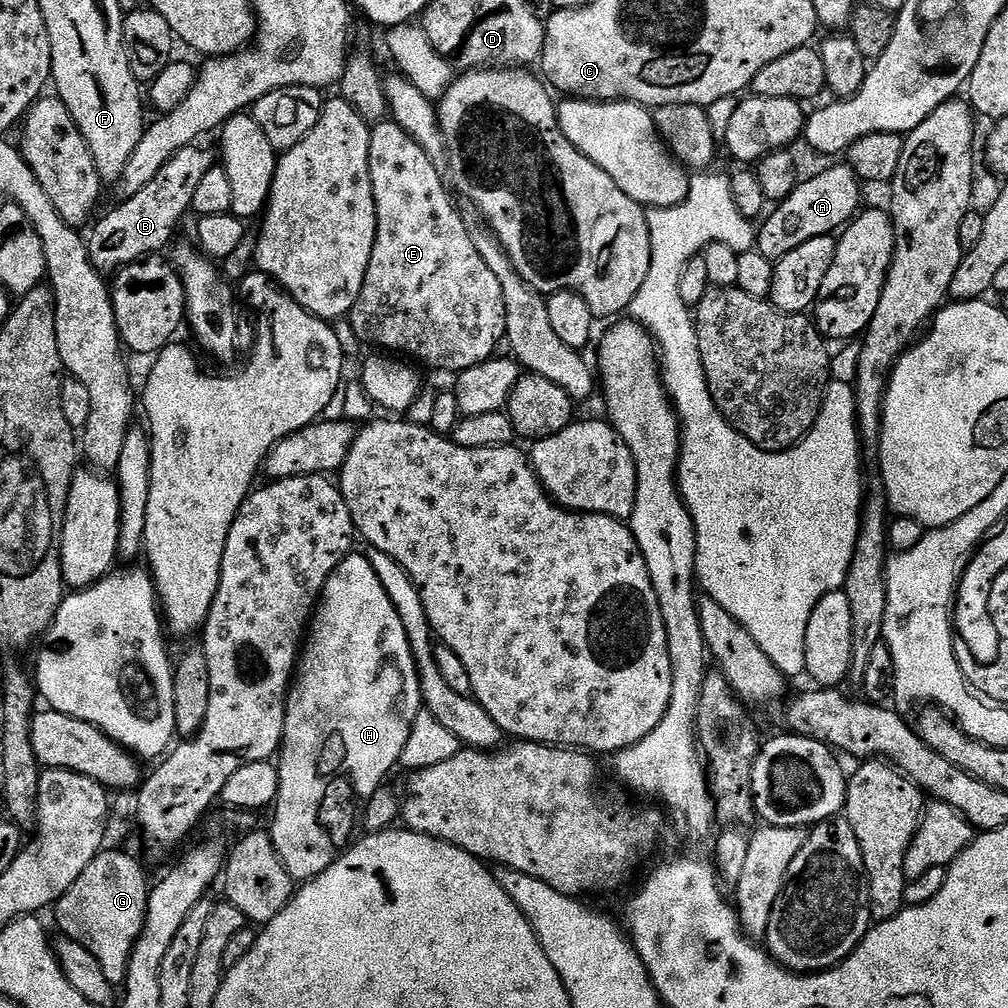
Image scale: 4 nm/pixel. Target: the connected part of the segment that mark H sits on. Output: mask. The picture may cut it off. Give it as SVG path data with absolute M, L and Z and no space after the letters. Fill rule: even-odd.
M349 554L343 562L330 574L324 591L320 593L320 602L316 606L315 613L310 621L310 627L306 632L306 639L302 644L302 651L298 657L294 679L288 690L288 705L284 715L284 733L278 753L278 767L280 769L280 785L276 795L276 803L271 809L272 825L270 831L274 850L278 850L278 858L282 858L282 866L292 875L293 881L303 882L312 880L318 874L322 874L333 862L337 860L341 852L349 847L353 839L352 831L358 828L358 813L361 811L362 802L367 802L378 789L385 783L388 771L399 765L402 758L402 750L406 750L406 738L410 738L410 730L414 726L414 718L422 711L420 698L420 675L414 662L412 647L406 634L406 626L402 626L402 618L390 602L390 594L386 594L386 586L382 586L382 578L374 574L374 566L370 566L367 555Z

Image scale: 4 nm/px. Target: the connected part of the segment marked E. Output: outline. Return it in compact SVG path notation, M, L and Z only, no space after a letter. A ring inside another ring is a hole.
M383 120L372 128L370 172L378 230L366 282L362 282L362 294L358 294L358 302L354 302L350 313L352 329L361 345L373 344L376 350L421 360L451 374L465 372L470 366L493 359L497 355L496 347L506 336L502 286L498 286L498 278L494 278L494 270L486 266L482 254L474 250L469 225L464 225L459 210L452 205L453 197L441 169L434 166L426 150L395 121Z

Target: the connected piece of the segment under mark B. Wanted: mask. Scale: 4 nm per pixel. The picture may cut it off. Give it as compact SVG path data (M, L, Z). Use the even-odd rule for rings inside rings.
M200 146L178 150L178 154L174 154L170 162L154 174L153 180L146 182L145 188L138 190L138 194L121 199L117 208L110 209L100 221L97 219L91 225L92 233L87 233L86 243L88 257L94 267L101 274L115 274L136 260L163 253L163 248L167 249L173 243L172 235L180 219L189 215L194 202L194 189L213 166L211 154L203 152Z

